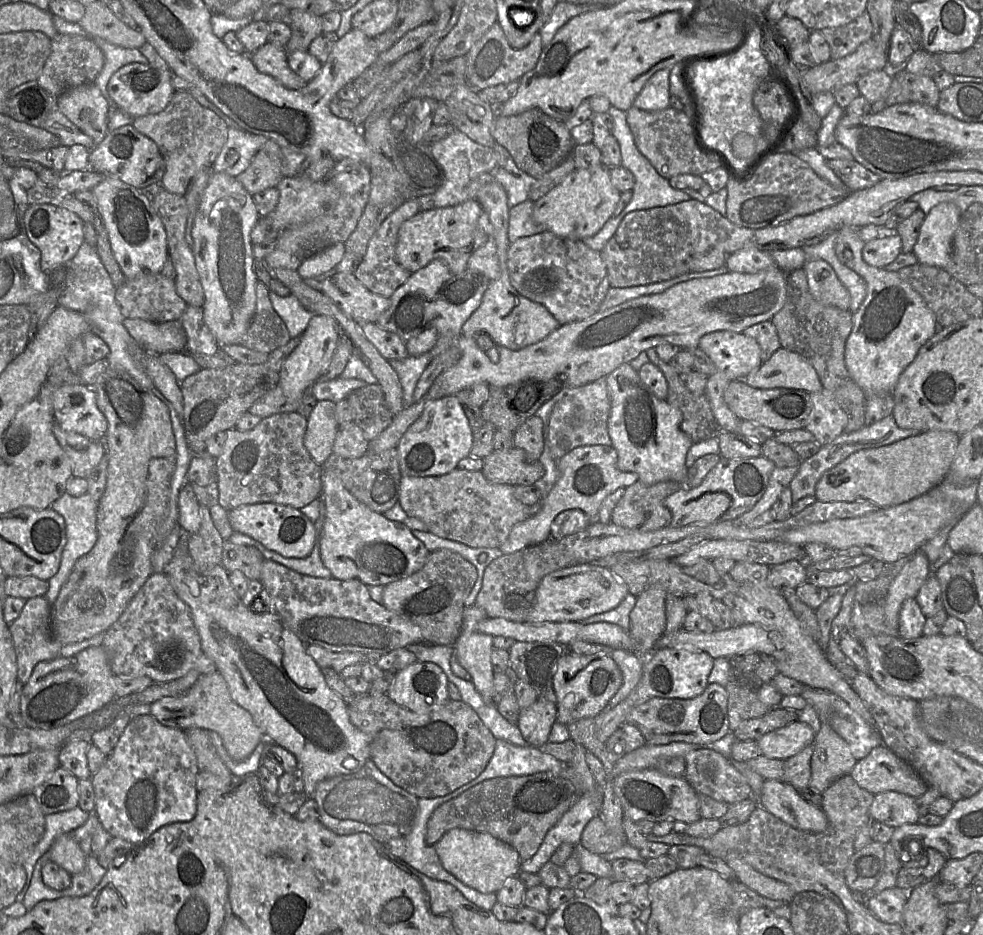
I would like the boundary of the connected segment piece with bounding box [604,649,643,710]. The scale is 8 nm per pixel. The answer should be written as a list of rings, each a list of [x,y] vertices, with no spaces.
[[[613,649],[611,657],[622,672],[623,683],[604,710],[611,710],[622,702],[639,683],[643,672],[643,657],[636,653]]]

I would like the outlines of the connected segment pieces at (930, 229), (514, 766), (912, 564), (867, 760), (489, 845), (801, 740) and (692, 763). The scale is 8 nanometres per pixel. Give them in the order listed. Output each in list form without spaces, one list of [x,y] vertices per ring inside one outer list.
[[[943,202],[931,209],[913,249],[918,263],[947,269],[961,216],[962,211],[953,202]]]
[[[497,739],[494,753],[484,771],[457,790],[461,789],[462,794],[478,783],[496,777],[522,776],[545,771],[559,774],[564,766],[564,763],[550,754],[543,753],[538,747],[518,746]]]
[[[921,550],[914,552],[908,562],[891,583],[885,605],[885,621],[891,630],[898,631],[899,614],[903,602],[915,598],[930,573],[930,562]]]
[[[884,744],[858,760],[849,774],[861,788],[873,794],[896,791],[917,798],[929,787],[909,763]]]
[[[454,828],[444,834],[434,847],[443,867],[449,873],[481,893],[496,893],[521,871],[517,850],[486,832]]]
[[[797,719],[785,727],[766,733],[757,742],[763,756],[786,760],[812,745],[815,737],[812,728]]]
[[[698,747],[687,753],[685,761],[684,777],[698,794],[730,805],[752,796],[747,779],[721,753]]]

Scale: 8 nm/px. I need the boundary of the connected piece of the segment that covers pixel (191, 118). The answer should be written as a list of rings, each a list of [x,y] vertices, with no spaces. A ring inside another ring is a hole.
[[[176,91],[168,105],[157,114],[133,118],[132,125],[158,146],[165,165],[162,187],[170,193],[185,195],[194,176],[213,165],[221,152],[229,127],[213,111],[202,107],[189,93]]]

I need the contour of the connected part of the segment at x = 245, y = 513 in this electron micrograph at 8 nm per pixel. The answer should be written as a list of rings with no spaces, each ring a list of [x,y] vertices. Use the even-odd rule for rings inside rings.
[[[277,503],[242,505],[228,511],[228,520],[234,532],[253,538],[268,550],[284,557],[307,557],[315,544],[316,531],[313,522],[298,508],[289,505]]]

